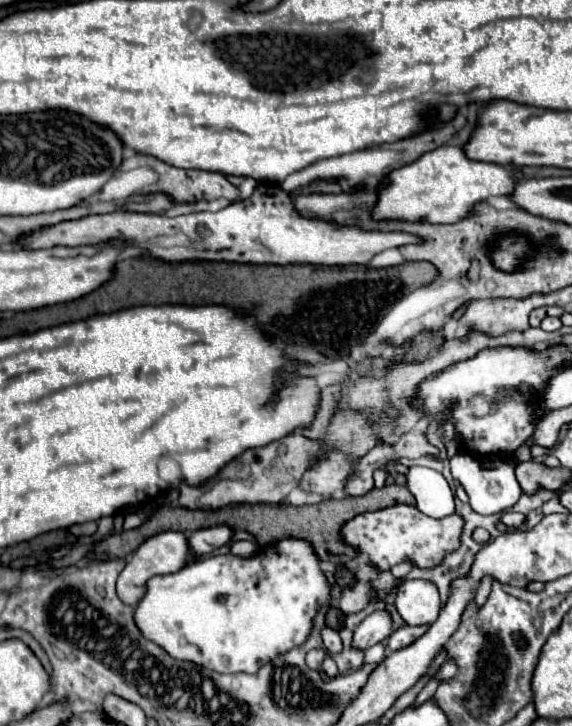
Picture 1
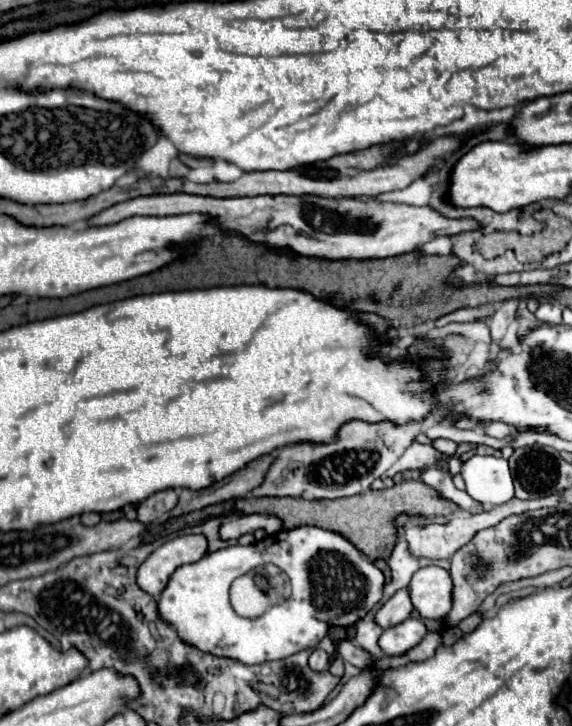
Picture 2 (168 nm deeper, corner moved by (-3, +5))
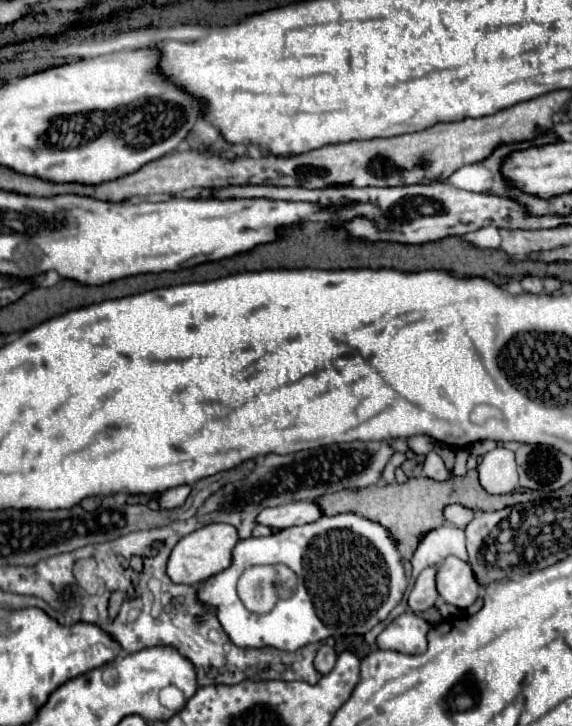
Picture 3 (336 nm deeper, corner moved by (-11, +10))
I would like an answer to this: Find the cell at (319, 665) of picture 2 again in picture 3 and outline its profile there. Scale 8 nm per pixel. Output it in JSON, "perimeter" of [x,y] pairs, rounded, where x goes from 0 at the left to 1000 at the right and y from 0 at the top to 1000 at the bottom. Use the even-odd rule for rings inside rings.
{"perimeter":[[[563,887],[559,895],[552,898],[552,909],[549,909],[549,917],[559,928],[573,928],[587,915],[587,898],[580,890],[573,887]]]}

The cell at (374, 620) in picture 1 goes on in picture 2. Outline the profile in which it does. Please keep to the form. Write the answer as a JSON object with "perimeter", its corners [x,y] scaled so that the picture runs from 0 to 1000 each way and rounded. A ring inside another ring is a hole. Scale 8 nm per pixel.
{"perimeter":[[[706,809],[668,833],[668,839],[657,844],[657,858],[668,866],[678,866],[713,853],[720,842],[724,842],[724,833],[717,828],[717,811]]]}

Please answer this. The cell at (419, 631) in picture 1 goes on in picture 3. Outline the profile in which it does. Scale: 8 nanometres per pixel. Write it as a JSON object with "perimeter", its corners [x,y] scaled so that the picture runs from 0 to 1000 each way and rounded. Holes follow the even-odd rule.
{"perimeter":[[[710,843],[685,854],[661,876],[657,887],[661,893],[692,895],[706,901],[738,901],[745,895],[745,873],[752,868],[752,860],[720,846]]]}

